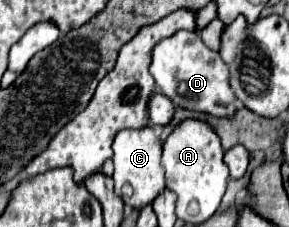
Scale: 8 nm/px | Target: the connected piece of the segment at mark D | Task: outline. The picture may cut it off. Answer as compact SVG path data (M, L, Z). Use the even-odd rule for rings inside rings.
M182 31L166 41L160 41L154 47L150 73L158 85L158 91L166 95L176 107L226 119L232 119L240 107L238 97L230 87L228 65L216 51L208 49L194 31Z

